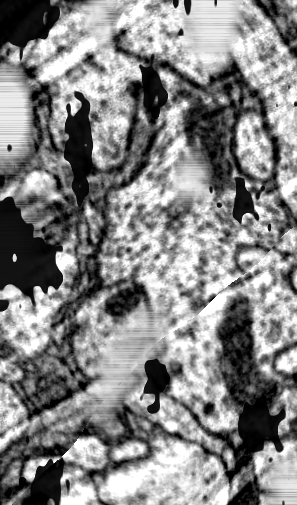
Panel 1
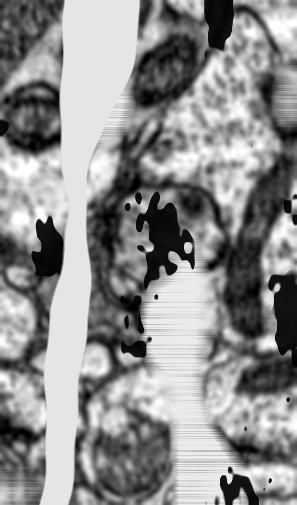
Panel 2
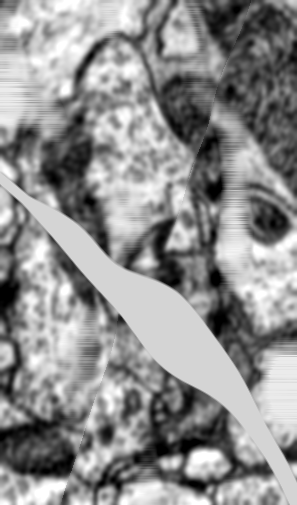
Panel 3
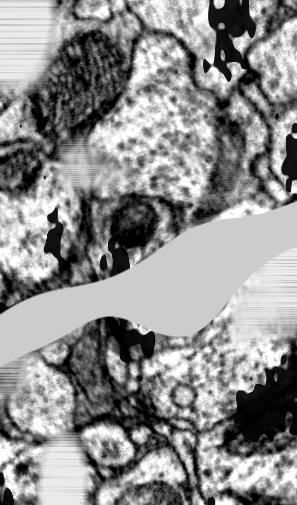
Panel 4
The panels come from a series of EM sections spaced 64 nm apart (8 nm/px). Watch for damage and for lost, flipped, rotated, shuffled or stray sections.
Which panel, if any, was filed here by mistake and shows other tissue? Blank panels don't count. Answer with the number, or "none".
none

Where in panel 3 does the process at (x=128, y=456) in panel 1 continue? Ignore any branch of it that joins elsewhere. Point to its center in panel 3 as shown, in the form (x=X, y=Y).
(x=170, y=463)

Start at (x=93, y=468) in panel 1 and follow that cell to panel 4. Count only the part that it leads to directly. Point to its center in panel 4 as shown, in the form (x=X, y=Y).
(x=110, y=445)

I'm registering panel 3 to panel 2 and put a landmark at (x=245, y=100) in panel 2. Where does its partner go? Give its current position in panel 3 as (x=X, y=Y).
(x=122, y=125)

